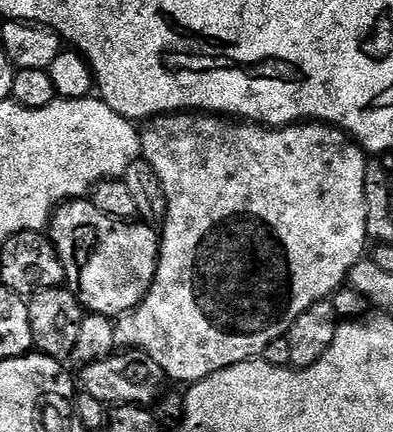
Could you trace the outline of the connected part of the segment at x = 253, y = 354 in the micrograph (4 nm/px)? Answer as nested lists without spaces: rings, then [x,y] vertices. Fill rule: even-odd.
[[[183,111],[181,113],[167,113],[161,117],[153,118],[141,130],[140,136],[142,139],[141,156],[154,168],[156,175],[160,175],[160,183],[164,183],[164,195],[168,195],[168,215],[160,226],[162,250],[158,256],[158,271],[154,276],[154,283],[148,295],[137,308],[117,318],[114,326],[114,343],[115,346],[121,347],[123,350],[139,349],[148,355],[152,355],[152,359],[156,359],[156,363],[160,363],[160,367],[171,382],[186,381],[185,383],[193,383],[202,381],[216,371],[224,371],[224,367],[232,367],[236,363],[244,363],[245,361],[261,358],[264,347],[268,347],[268,343],[272,343],[272,339],[285,337],[289,333],[292,323],[296,323],[296,319],[300,319],[300,315],[304,315],[304,311],[308,311],[308,307],[312,307],[312,303],[320,303],[327,300],[334,292],[343,288],[344,282],[349,278],[354,264],[357,261],[363,260],[365,253],[362,252],[365,251],[366,245],[368,249],[368,238],[366,235],[366,163],[368,154],[350,134],[338,128],[338,126],[325,123],[295,123],[281,127],[267,127],[257,123],[247,123],[242,119],[227,119],[222,115],[211,115],[205,111]]]

